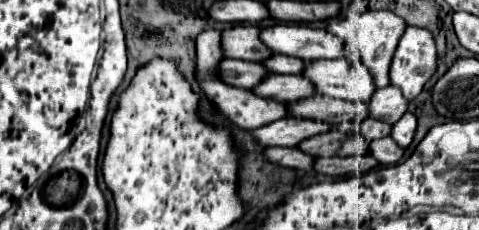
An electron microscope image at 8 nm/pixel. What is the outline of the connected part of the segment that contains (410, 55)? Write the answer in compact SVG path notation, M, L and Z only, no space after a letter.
M406 26L390 64L390 84L400 88L406 100L412 100L420 94L434 70L436 46L432 34L426 28Z

